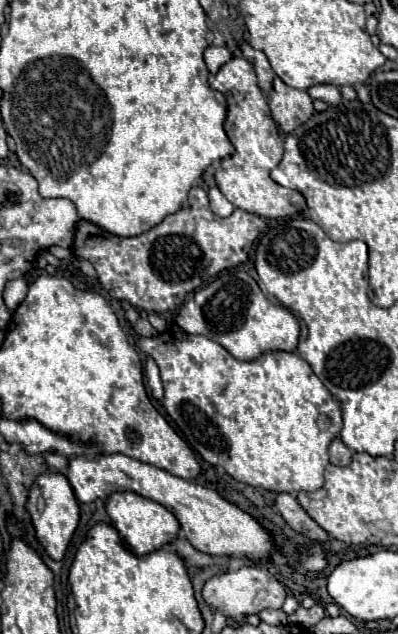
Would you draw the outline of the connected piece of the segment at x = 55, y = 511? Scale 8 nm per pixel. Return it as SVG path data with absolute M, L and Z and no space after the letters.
M43 472L35 484L29 490L29 500L27 500L27 510L31 514L33 526L35 526L35 536L39 544L47 550L47 554L53 560L61 560L67 544L79 524L79 502L75 498L75 492L67 480L67 476L59 472Z

